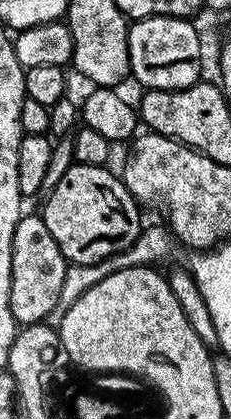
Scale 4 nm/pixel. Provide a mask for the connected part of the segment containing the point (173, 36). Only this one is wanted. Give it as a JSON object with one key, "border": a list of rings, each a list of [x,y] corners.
{"border":[[[140,17],[129,25],[131,77],[149,89],[184,89],[200,80],[203,41],[190,20],[182,17]]]}

